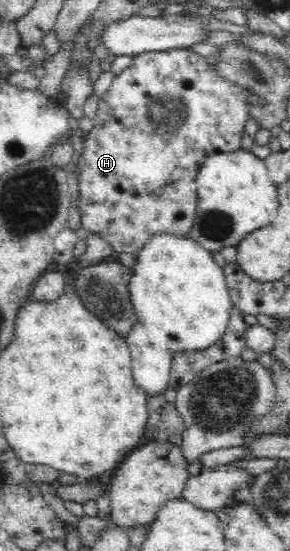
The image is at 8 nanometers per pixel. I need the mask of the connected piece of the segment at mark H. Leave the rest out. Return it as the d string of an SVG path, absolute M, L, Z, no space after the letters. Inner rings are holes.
M173 49L169 51L145 52L133 57L129 67L121 70L119 77L113 79L109 89L101 96L97 107L97 116L92 119L93 129L84 141L82 154L77 163L78 192L80 193L79 209L82 227L91 233L96 233L111 245L118 254L129 253L137 255L145 246L147 239L157 231L167 231L173 235L187 235L191 231L197 209L197 172L202 164L207 163L211 157L241 147L241 138L245 133L245 123L249 116L249 97L247 90L225 81L217 72L216 66L208 57L198 55L189 49Z

